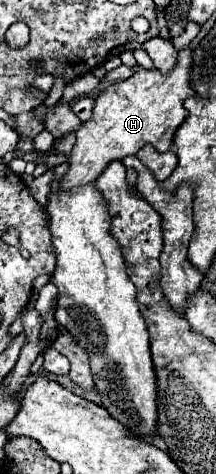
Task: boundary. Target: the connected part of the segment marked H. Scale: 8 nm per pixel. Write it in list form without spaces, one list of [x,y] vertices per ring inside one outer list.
[[[183,49],[179,51],[177,69],[173,69],[173,75],[169,77],[157,73],[157,69],[147,71],[143,67],[135,67],[135,75],[131,79],[109,85],[95,99],[93,117],[85,121],[75,133],[77,141],[69,155],[69,169],[63,175],[61,187],[69,191],[79,185],[95,183],[109,163],[121,161],[127,155],[137,155],[147,143],[151,143],[159,153],[169,151],[175,131],[187,119],[187,109],[183,107],[183,101],[187,97],[193,97],[189,85],[189,65],[191,49]]]

